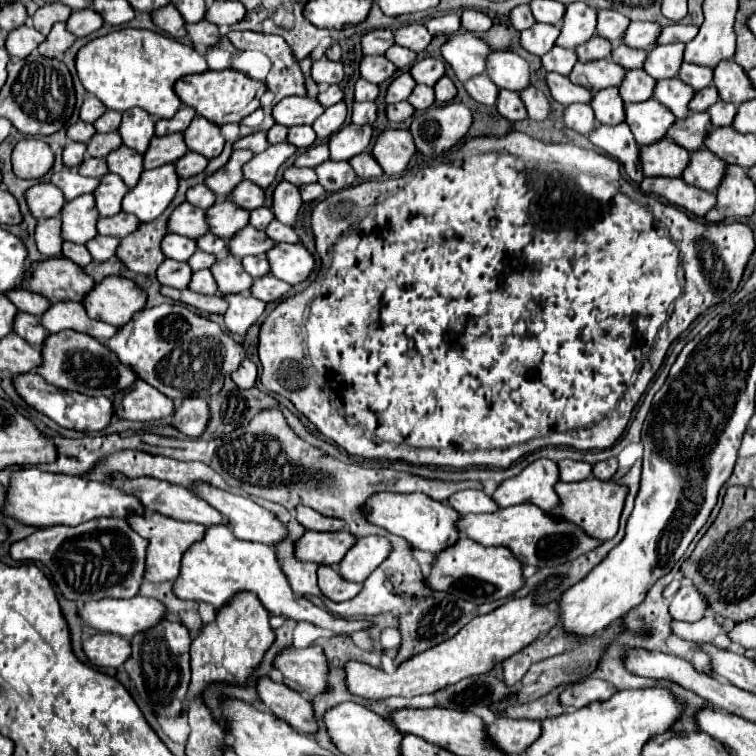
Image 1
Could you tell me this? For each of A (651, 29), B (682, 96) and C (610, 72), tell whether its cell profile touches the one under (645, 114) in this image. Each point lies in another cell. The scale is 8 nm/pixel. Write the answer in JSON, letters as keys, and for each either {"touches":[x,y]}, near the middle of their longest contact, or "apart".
{"A":"apart","B":{"touches":[665,106]},"C":"apart"}

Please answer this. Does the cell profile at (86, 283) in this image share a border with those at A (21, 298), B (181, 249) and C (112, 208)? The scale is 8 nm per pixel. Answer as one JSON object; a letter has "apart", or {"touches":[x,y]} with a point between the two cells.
{"A":{"touches":[38,293]},"B":"apart","C":"apart"}

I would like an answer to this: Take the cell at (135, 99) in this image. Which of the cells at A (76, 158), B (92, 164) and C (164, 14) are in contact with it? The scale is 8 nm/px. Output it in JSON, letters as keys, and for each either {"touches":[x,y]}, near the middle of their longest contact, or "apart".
{"A":"apart","B":"apart","C":{"touches":[171,36]}}

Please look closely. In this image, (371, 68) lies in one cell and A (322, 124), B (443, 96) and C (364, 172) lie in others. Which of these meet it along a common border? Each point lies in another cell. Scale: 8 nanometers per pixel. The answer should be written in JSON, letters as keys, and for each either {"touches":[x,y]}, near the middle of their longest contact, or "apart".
{"A":"apart","B":"apart","C":"apart"}

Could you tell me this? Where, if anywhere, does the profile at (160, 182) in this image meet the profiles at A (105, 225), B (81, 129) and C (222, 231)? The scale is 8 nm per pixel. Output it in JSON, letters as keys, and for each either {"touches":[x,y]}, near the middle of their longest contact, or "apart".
{"A":{"touches":[132,215]},"B":"apart","C":"apart"}

